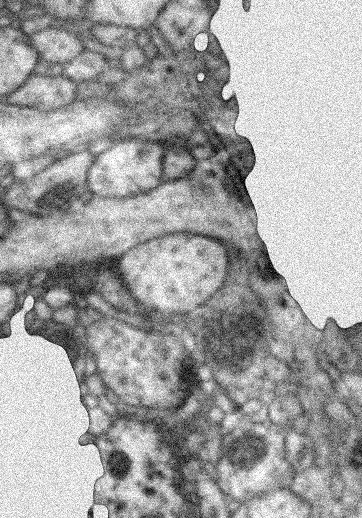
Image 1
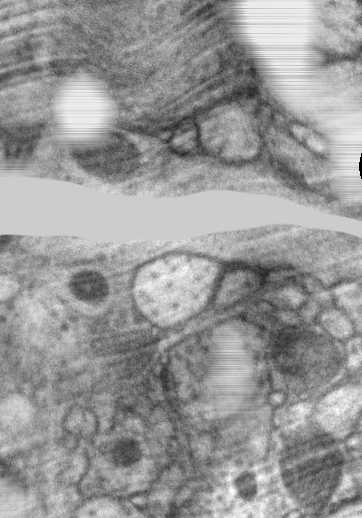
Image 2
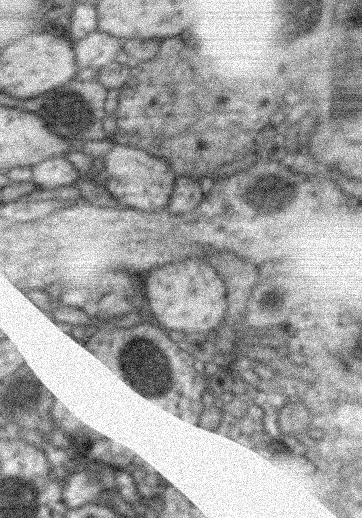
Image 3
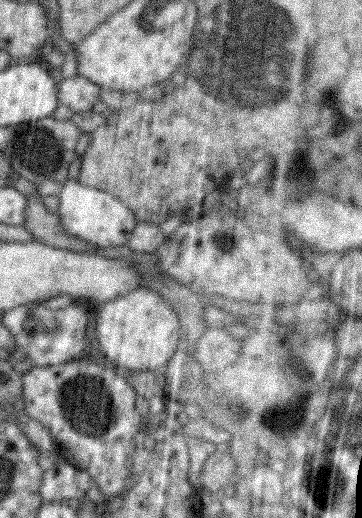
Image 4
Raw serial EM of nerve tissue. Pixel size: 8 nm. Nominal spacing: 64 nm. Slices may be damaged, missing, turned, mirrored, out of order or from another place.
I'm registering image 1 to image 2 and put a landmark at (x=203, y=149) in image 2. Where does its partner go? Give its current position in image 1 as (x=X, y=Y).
(x=154, y=178)

